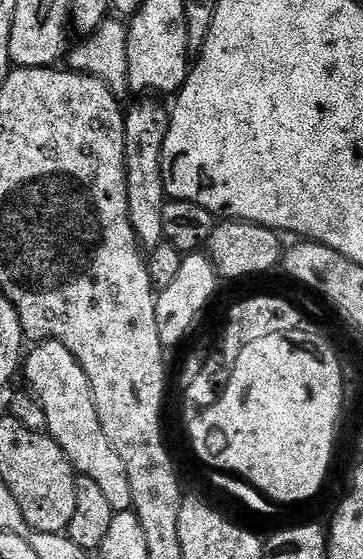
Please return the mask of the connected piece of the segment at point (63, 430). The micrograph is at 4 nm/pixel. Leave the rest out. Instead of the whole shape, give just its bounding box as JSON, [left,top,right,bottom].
[23,340,133,512]

